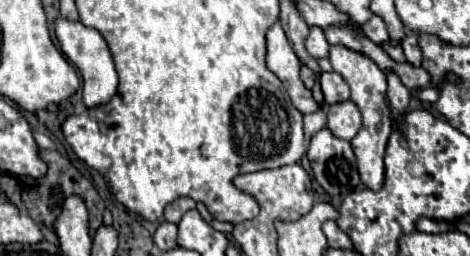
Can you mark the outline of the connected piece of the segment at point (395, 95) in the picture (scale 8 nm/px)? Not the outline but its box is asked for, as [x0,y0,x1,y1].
[385,72,411,118]

